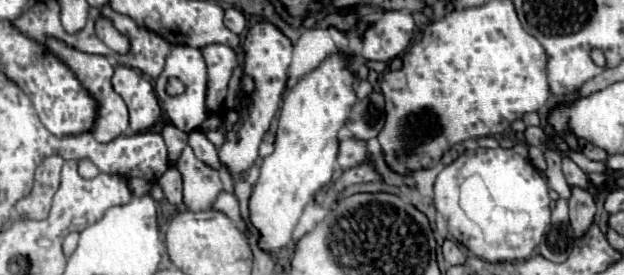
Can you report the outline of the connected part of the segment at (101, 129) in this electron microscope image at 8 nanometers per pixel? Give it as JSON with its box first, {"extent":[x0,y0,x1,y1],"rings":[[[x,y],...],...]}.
{"extent":[46,39,128,143],"rings":[[[48,39],[46,43],[48,51],[52,51],[64,65],[68,65],[72,69],[72,73],[76,75],[76,79],[82,83],[82,87],[94,97],[94,101],[98,103],[98,109],[96,109],[96,121],[94,121],[94,127],[92,127],[92,135],[96,141],[100,143],[108,143],[112,141],[114,137],[122,135],[124,131],[128,131],[128,109],[126,109],[126,103],[122,101],[122,97],[112,89],[112,75],[114,75],[114,67],[108,63],[106,57],[102,55],[88,55],[88,53],[80,53],[72,47],[68,47],[66,43],[58,41],[58,39]]]}

